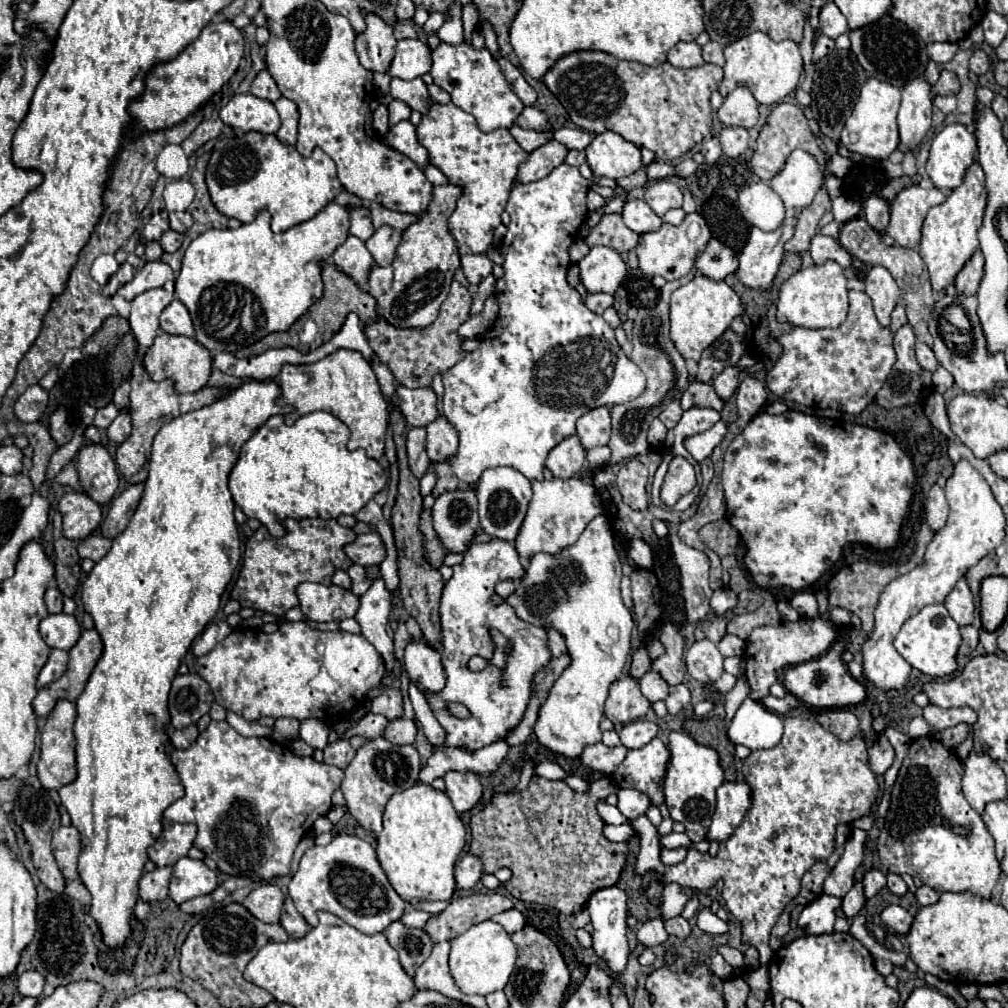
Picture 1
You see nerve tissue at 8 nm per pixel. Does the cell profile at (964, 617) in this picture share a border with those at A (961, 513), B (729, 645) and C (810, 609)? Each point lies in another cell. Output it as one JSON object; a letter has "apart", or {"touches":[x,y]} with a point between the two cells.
{"A":{"touches":[953,588]},"B":"apart","C":"apart"}

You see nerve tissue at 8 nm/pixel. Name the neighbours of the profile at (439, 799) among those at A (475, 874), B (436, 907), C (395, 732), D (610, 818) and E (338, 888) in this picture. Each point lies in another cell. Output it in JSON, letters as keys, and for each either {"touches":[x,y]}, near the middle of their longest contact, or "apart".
{"A":{"touches":[453,871]},"B":{"touches":[430,901]},"C":"apart","D":"apart","E":{"touches":[388,878]}}

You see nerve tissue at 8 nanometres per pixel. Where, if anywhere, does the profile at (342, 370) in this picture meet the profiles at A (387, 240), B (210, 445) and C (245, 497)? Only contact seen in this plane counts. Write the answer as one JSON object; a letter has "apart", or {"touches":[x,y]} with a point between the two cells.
{"A":"apart","B":{"touches":[281,401]},"C":{"touches":[342,422]}}

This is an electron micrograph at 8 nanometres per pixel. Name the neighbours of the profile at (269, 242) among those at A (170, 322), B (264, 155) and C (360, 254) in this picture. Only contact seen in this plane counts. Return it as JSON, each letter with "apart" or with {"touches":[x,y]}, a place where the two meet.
{"A":{"touches":[189,314]},"B":{"touches":[291,226]},"C":{"touches":[336,247]}}

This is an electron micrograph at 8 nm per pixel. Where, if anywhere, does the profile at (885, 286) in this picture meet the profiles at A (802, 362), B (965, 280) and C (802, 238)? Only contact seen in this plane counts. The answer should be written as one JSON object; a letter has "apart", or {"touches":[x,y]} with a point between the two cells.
{"A":{"touches":[874,309]},"B":"apart","C":"apart"}

